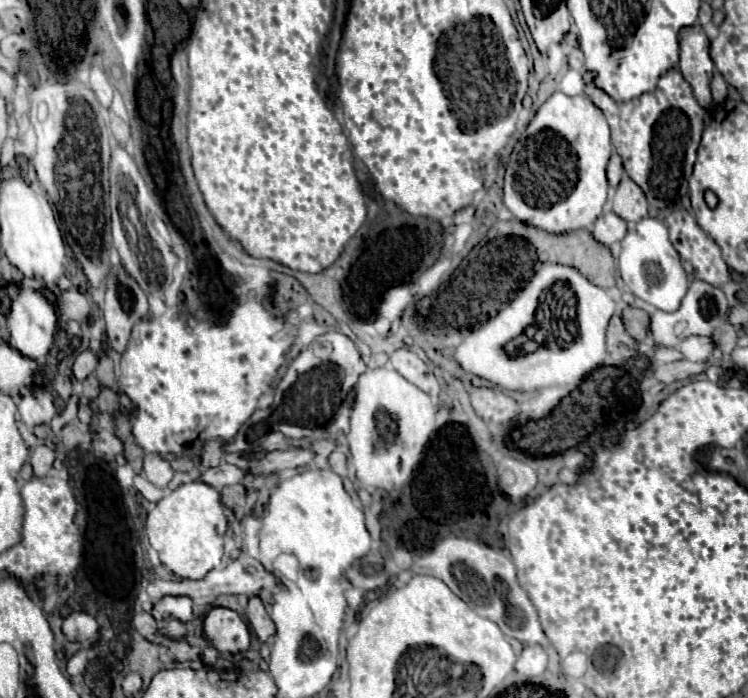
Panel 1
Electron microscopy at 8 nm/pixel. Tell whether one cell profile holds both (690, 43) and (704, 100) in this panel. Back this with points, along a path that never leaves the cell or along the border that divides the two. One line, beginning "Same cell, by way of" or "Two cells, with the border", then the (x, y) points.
Same cell, by way of (696, 48)

